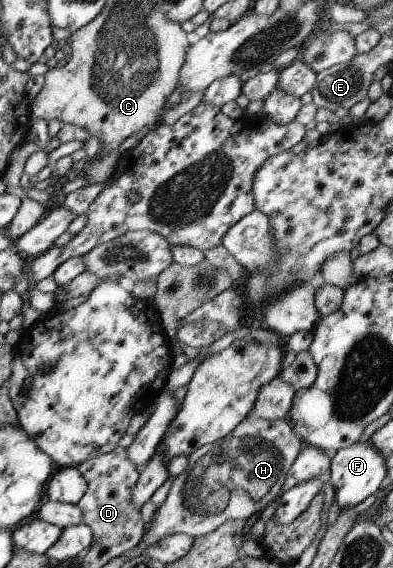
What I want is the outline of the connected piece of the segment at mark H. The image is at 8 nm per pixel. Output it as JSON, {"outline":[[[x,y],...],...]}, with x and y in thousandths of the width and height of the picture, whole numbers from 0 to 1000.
{"outline":[[[639,729],[621,734],[573,769],[476,801],[473,824],[438,845],[356,961],[372,967],[433,940],[511,945],[550,933],[565,919],[623,917],[667,900],[718,868],[728,833],[771,785],[730,736],[672,739]]]}

